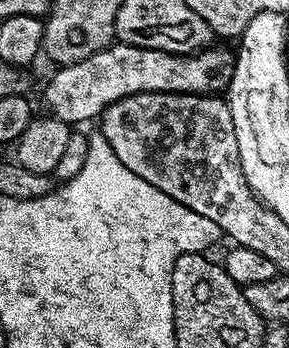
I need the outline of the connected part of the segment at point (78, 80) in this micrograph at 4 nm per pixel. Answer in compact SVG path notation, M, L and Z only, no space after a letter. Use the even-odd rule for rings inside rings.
M122 43L106 45L100 53L81 59L81 63L64 65L56 68L51 82L43 89L43 101L47 104L46 112L52 117L61 119L66 125L79 127L82 121L91 121L106 111L117 99L125 99L134 93L193 93L196 95L215 95L226 90L235 70L235 53L227 49L207 47L194 55L166 53L145 47L133 47Z

